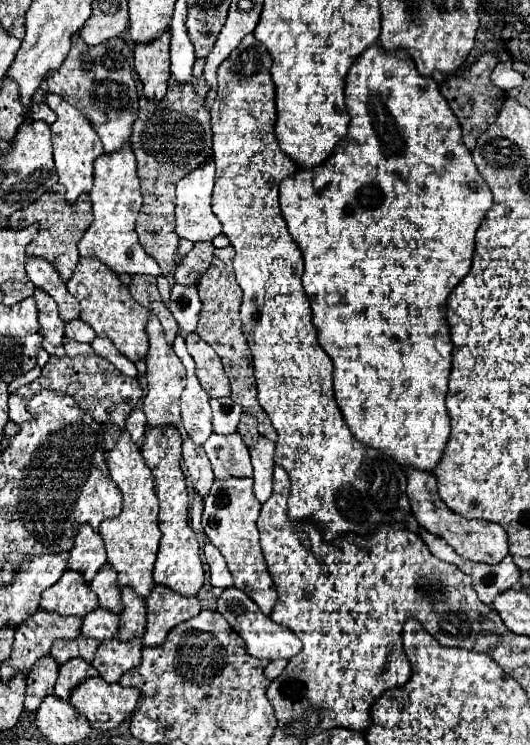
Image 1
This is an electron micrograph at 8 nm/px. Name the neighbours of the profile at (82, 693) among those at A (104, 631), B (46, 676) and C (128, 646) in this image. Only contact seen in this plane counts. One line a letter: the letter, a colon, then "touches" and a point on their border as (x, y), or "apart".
A: apart
B: apart
C: touches (105, 680)

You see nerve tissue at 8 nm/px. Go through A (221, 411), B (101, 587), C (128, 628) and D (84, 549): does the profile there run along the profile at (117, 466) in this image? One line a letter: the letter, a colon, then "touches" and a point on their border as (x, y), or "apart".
A: apart
B: touches (115, 573)
C: touches (133, 590)
D: touches (104, 544)

